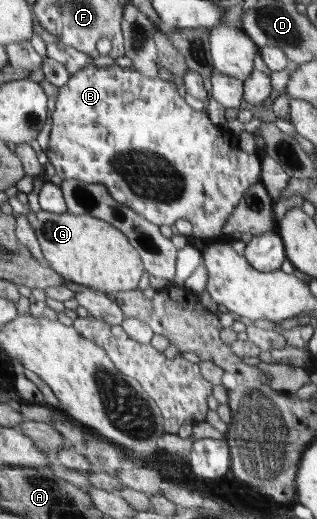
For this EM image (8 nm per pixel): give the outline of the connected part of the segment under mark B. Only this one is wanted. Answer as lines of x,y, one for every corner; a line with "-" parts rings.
89,63
85,68
77,71
71,76
71,80
58,90
58,98
56,100
56,109
51,116
51,130
49,134
49,142
45,152
49,161
51,161
57,169
57,175
64,180
82,180
87,184
104,184
108,191
113,195
115,200
122,202
135,210
143,218
147,218
149,222
153,222
158,226
173,226
177,220
182,219
189,221
193,228
195,238
216,238
222,235
222,228
226,225
226,221
230,219
231,213
238,205
238,200
245,194
247,188
260,182
259,180
259,160
255,155
249,156
238,148
238,138
228,129
213,126
209,122
209,118
203,114
203,110
197,112
193,110
185,98
179,94
177,86
171,81
163,80
159,76
151,78
143,76
134,68
121,68
115,64
108,67
99,67

